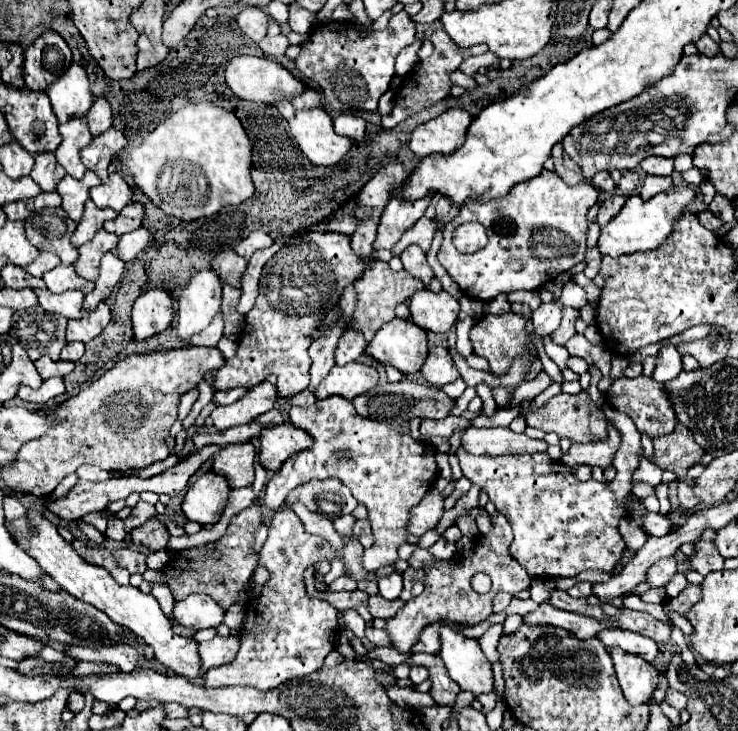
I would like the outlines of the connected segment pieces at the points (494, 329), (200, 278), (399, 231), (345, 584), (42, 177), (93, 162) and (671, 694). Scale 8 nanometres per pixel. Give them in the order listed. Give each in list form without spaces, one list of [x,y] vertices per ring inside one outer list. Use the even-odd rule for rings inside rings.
[[[513,312],[483,316],[471,328],[471,342],[477,356],[489,360],[490,370],[496,375],[508,372],[514,358],[522,353],[529,342],[525,320]]]
[[[213,270],[197,272],[179,294],[177,332],[181,340],[189,340],[211,324],[221,308],[221,280]]]
[[[425,196],[421,200],[413,200],[413,202],[391,198],[381,214],[373,248],[375,250],[391,248],[403,236],[403,232],[407,228],[411,228],[425,214],[429,202],[431,202],[431,196]]]
[[[346,576],[340,577],[332,584],[327,585],[327,589],[339,592],[339,591],[353,591],[357,588],[357,582],[353,580],[353,578],[349,578]]]
[[[45,152],[35,156],[35,168],[31,172],[31,178],[41,186],[43,192],[53,192],[63,176],[65,172],[63,168],[59,168],[59,162],[55,160],[53,154]]]
[[[109,128],[107,132],[103,132],[103,136],[97,136],[91,140],[91,144],[87,148],[83,148],[81,152],[81,160],[83,164],[93,170],[101,182],[107,182],[107,166],[113,160],[113,156],[125,148],[127,138],[123,136],[123,132]]]
[[[673,688],[667,690],[665,702],[671,704],[673,708],[677,708],[677,710],[685,710],[685,708],[687,708],[687,696],[681,694],[681,692],[677,692],[677,690],[673,690]]]

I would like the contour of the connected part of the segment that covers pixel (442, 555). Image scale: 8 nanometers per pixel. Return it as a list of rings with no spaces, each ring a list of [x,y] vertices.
[[[440,538],[428,550],[437,560],[449,560],[455,555],[457,549],[455,543],[448,543]]]

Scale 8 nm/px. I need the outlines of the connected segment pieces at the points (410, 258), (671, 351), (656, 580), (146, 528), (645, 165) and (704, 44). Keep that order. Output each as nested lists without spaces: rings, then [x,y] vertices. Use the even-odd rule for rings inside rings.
[[[407,246],[403,252],[401,252],[401,260],[403,260],[403,266],[407,272],[411,272],[415,278],[419,278],[425,288],[429,288],[431,280],[435,278],[423,250],[419,246]]]
[[[663,346],[657,354],[657,364],[653,370],[655,382],[667,382],[673,380],[681,372],[681,356],[675,346]]]
[[[667,558],[667,560],[659,560],[657,564],[653,564],[647,572],[647,582],[655,588],[655,586],[667,586],[667,582],[671,580],[671,576],[677,572],[677,562],[675,558]]]
[[[157,518],[147,520],[143,526],[133,528],[131,530],[131,542],[133,544],[141,544],[145,548],[149,548],[151,552],[157,550],[167,550],[169,552],[169,532],[165,528],[163,522],[159,522]]]
[[[647,156],[639,166],[645,174],[655,174],[655,176],[671,176],[673,174],[673,158]]]
[[[703,34],[703,36],[695,42],[695,46],[697,46],[699,52],[705,54],[705,56],[715,56],[715,54],[719,54],[719,44],[713,42],[711,36],[707,36],[707,34]]]

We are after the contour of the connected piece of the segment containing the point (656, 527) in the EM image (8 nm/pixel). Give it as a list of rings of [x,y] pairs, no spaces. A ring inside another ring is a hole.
[[[649,512],[649,514],[643,516],[643,524],[645,524],[645,530],[649,534],[653,534],[653,536],[665,536],[665,534],[669,534],[673,530],[673,522],[671,522],[669,514],[663,516],[663,514]]]

